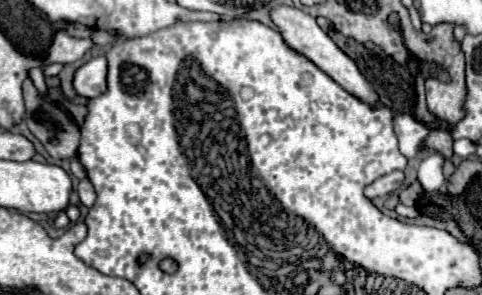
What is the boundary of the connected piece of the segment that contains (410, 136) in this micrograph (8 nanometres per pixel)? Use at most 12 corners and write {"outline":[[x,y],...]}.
{"outline":[[390,107],[400,152],[414,158],[428,126]]}

